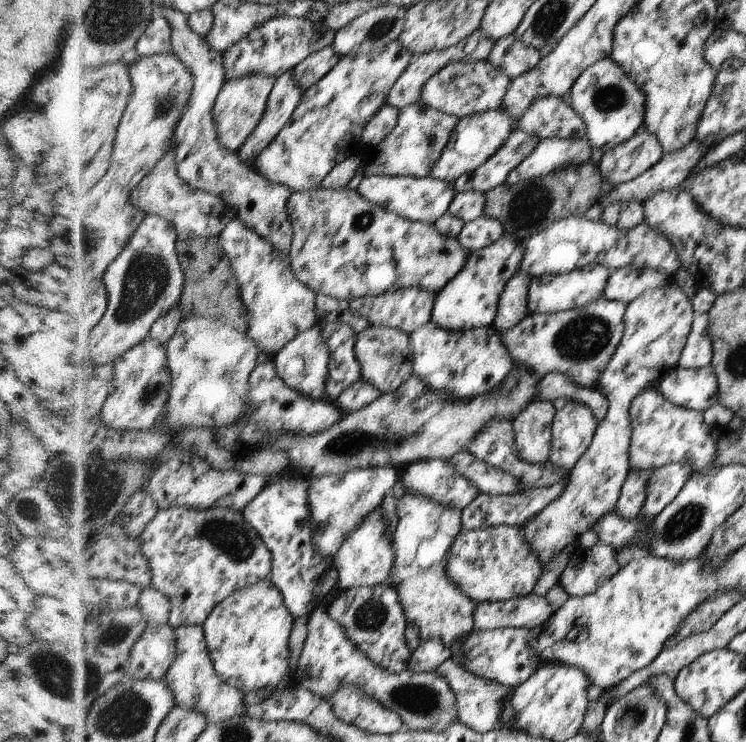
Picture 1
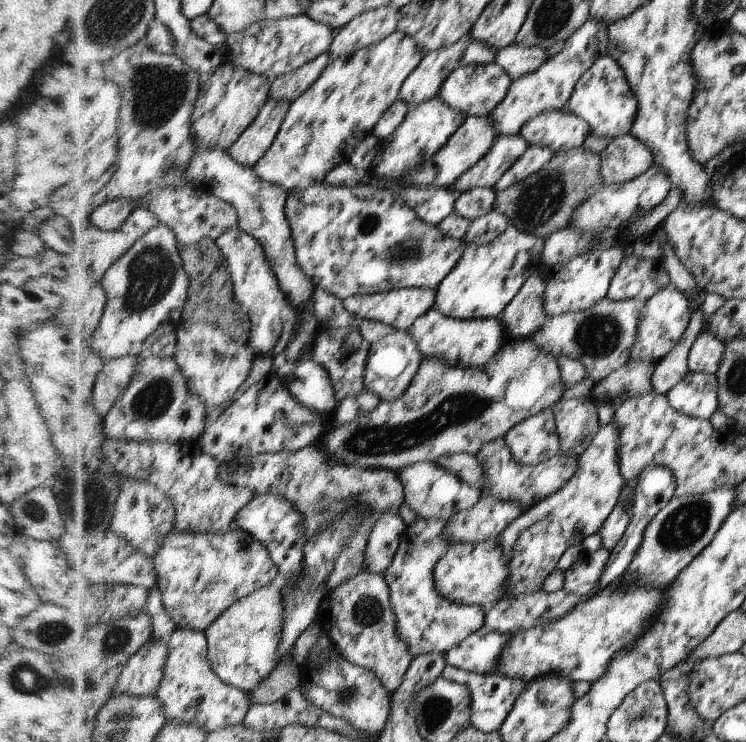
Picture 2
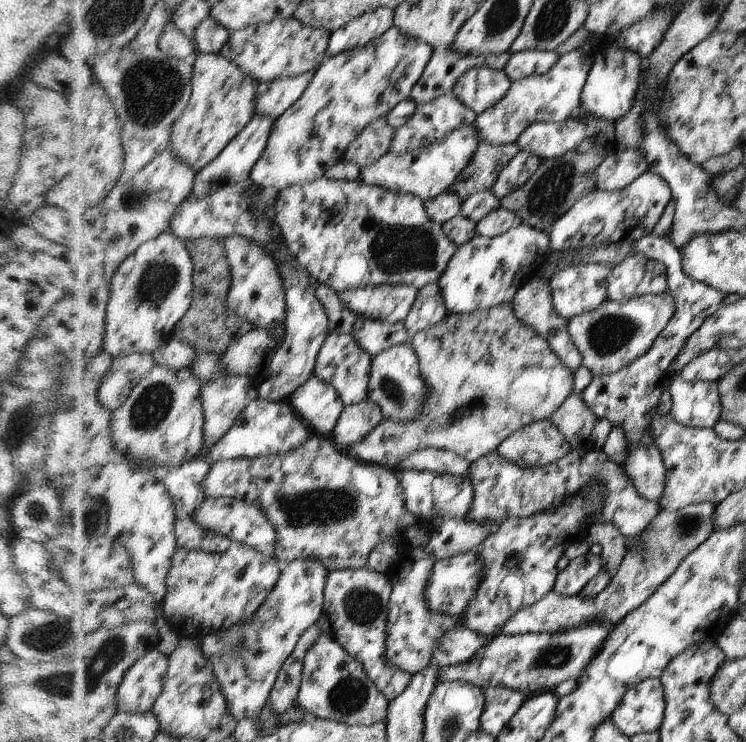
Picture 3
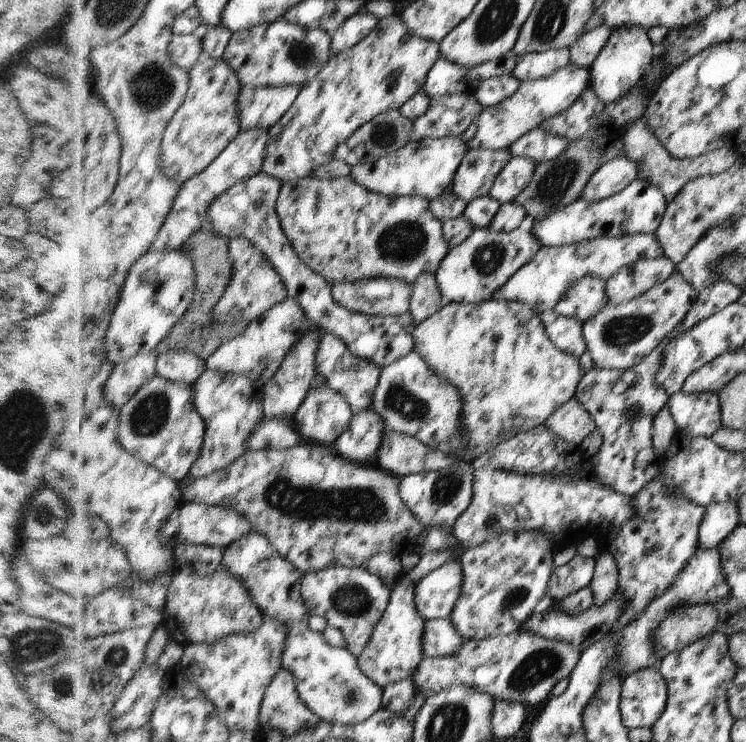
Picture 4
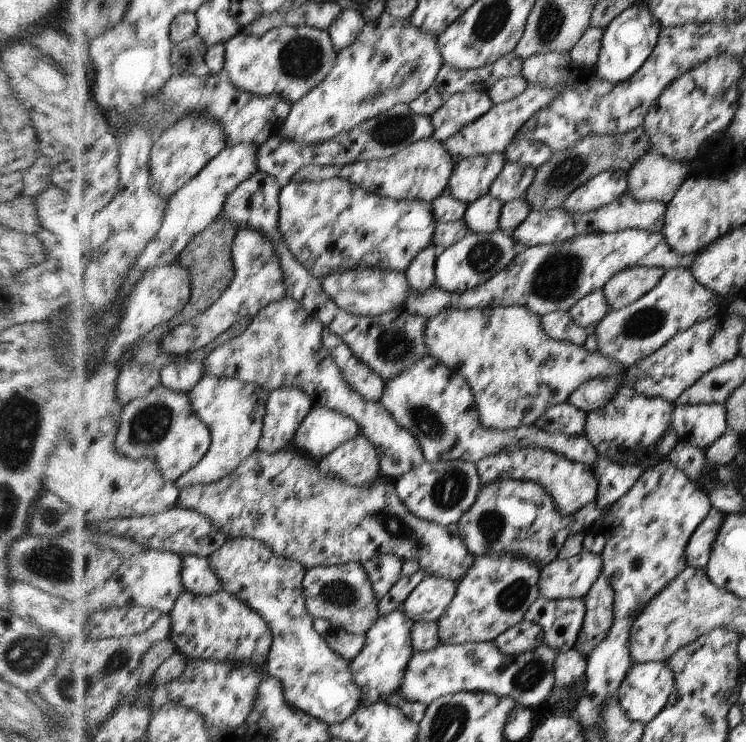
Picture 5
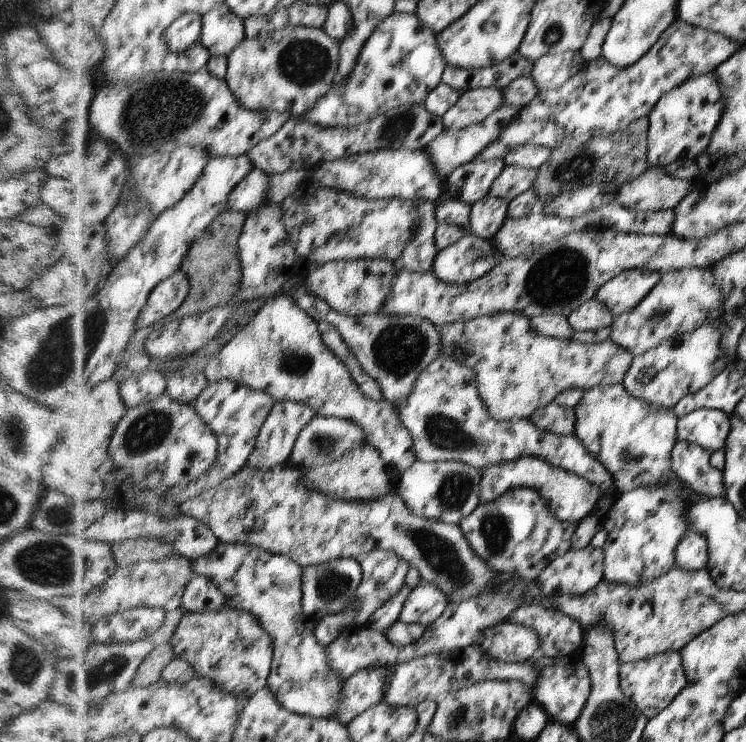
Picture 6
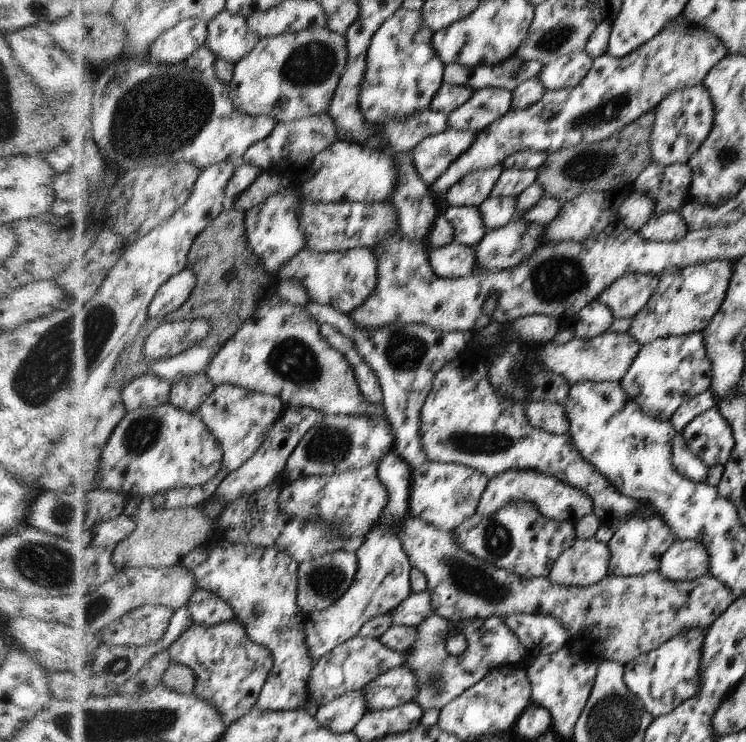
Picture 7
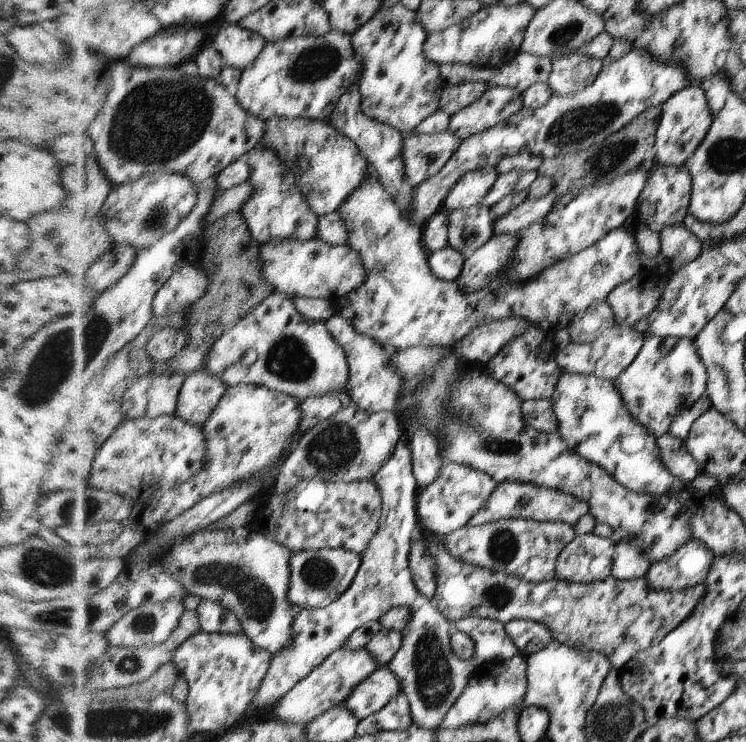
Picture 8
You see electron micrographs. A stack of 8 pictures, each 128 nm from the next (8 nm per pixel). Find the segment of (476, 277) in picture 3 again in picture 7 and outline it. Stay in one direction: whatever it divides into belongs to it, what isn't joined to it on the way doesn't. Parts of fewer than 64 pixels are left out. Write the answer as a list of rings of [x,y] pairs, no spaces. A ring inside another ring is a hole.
[[[452,241],[442,248],[431,248],[428,253],[430,266],[440,278],[458,279],[470,276],[477,270],[475,246],[462,246]]]

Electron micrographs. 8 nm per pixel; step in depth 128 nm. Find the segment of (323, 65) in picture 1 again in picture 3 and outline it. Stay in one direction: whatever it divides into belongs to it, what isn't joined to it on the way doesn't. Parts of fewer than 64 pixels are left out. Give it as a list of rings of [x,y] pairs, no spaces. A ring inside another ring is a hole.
[[[310,70],[310,74],[261,83],[258,88],[257,114],[278,120],[304,96],[316,72],[317,70]]]

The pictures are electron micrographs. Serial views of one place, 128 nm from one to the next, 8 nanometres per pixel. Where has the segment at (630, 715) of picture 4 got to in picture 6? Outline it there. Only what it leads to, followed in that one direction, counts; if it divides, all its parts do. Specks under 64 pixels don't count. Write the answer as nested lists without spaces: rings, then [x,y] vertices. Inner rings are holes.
[[[682,649],[666,650],[644,661],[621,663],[620,665],[620,688],[631,700],[628,706],[636,708],[636,712],[642,712],[648,719],[668,709],[688,684]]]

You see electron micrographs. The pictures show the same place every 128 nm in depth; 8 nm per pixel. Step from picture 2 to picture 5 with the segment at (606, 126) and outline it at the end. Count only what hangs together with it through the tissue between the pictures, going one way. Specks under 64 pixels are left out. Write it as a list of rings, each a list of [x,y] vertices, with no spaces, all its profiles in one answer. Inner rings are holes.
[[[636,1],[621,14],[616,16],[606,28],[603,29],[603,38],[599,52],[598,62],[594,66],[598,77],[606,82],[624,82],[628,78],[633,78],[641,66],[648,60],[650,54],[657,46],[657,41],[662,32],[661,23],[657,16],[650,10],[650,6],[644,2]]]

